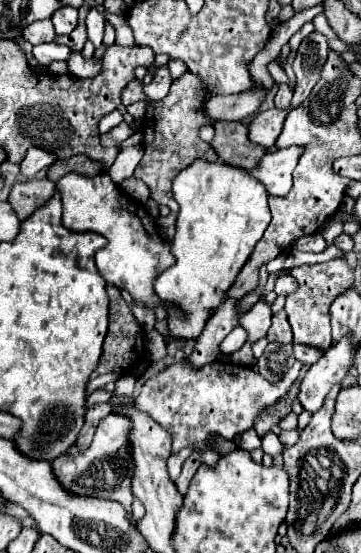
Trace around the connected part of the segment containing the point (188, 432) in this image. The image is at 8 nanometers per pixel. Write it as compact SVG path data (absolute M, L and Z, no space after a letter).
M179 361L147 379L135 405L173 435L173 453L179 453L183 447L205 451L211 447L211 437L233 441L237 435L251 429L259 411L277 403L277 399L289 391L291 383L299 377L299 369L301 363L295 361L279 383L269 383L251 367L241 367L229 361L215 361L201 369L193 369L185 361Z

